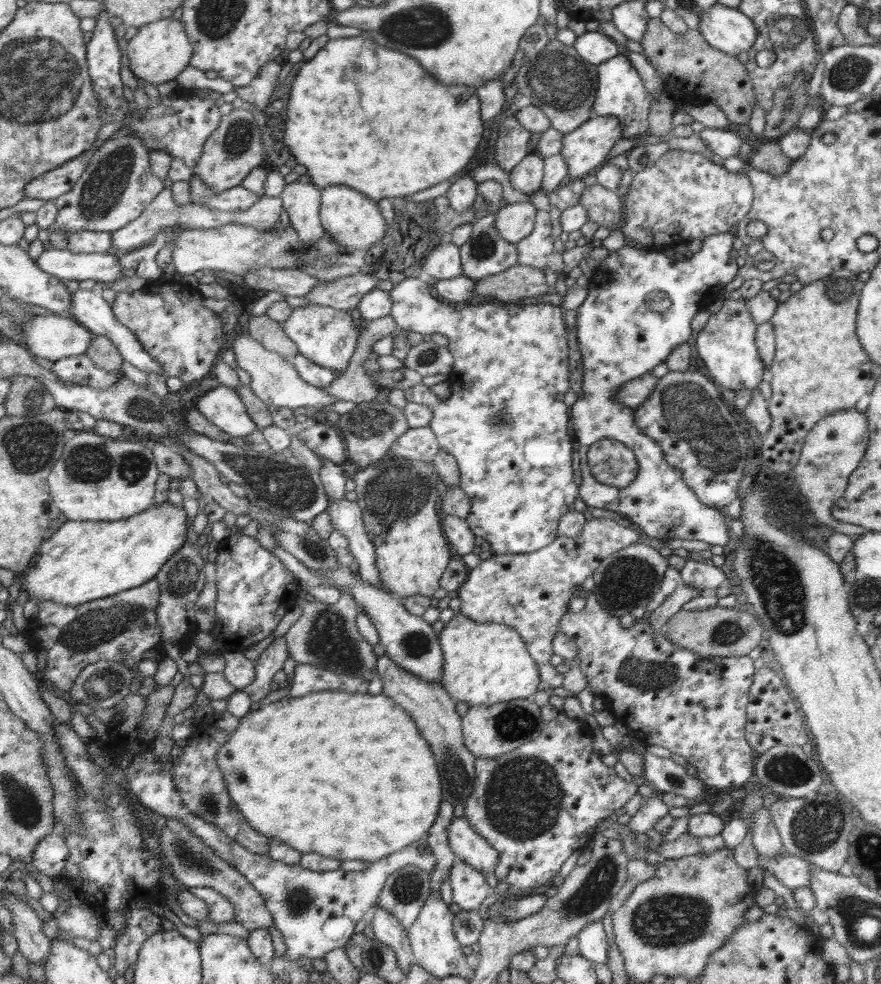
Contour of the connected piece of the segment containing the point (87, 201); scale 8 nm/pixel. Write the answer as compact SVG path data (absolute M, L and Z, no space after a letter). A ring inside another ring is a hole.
M120 128L114 136L104 141L103 146L95 153L89 168L82 174L78 183L67 193L55 200L57 218L52 224L52 230L62 232L105 232L112 233L120 230L126 224L136 221L140 214L165 190L162 180L159 180L150 171L149 153L141 141L132 135L132 128Z

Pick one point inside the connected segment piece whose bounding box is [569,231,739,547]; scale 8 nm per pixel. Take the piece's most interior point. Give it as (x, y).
(640, 304)

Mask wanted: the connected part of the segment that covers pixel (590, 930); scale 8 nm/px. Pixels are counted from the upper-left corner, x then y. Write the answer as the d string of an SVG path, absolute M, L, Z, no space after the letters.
M602 921L590 922L577 936L580 955L595 964L608 962L608 942Z

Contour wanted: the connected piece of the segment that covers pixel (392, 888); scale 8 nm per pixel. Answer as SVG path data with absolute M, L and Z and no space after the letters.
M408 864L388 876L376 905L388 909L409 929L431 892L428 872Z

